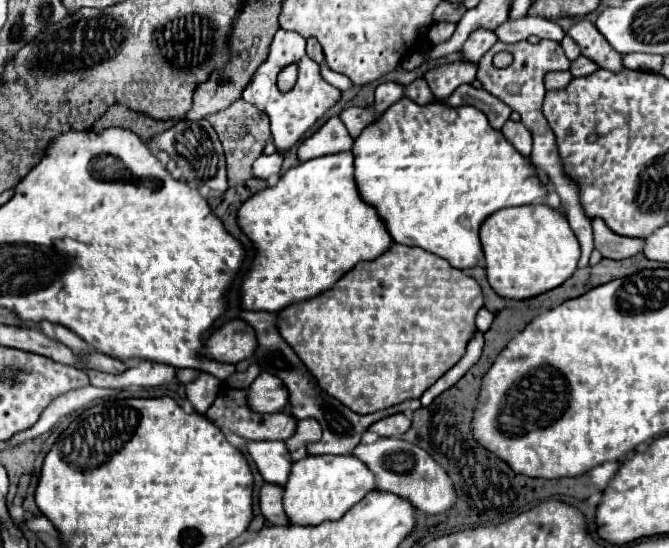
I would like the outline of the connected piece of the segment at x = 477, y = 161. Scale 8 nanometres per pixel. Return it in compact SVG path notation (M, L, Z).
M402 98L400 102L396 102L394 106L390 106L384 114L380 114L372 124L368 124L368 126L362 130L362 134L356 138L356 142L350 138L346 126L344 126L338 118L332 116L318 132L314 132L312 136L308 136L308 138L302 140L302 144L298 146L298 158L300 158L300 162L306 162L306 160L312 160L312 158L320 158L320 156L328 156L328 154L338 154L338 152L348 152L348 150L352 150L352 154L354 154L356 184L358 184L360 196L364 198L364 202L372 204L372 206L378 210L380 218L384 218L386 228L388 228L388 232L392 234L394 242L406 244L406 246L420 246L420 248L424 248L426 252L432 252L432 254L436 254L436 256L448 260L450 266L460 268L460 270L464 270L464 268L474 268L474 266L478 266L480 260L484 258L478 232L480 232L480 226L484 224L484 220L486 220L490 214L494 214L494 212L498 212L498 210L502 210L502 208L508 208L508 206L522 206L522 204L534 204L534 202L540 204L540 202L544 202L546 196L548 196L548 188L546 188L546 184L538 178L538 168L532 164L532 160L530 160L528 156L520 154L510 142L506 142L506 138L502 136L502 132L500 132L500 130L494 130L494 128L490 126L487 117L484 116L478 108L474 108L474 106L458 106L458 108L454 108L454 106L448 106L448 104L444 104L444 102L432 102L432 104L420 106L420 104L416 104L416 102L408 100L408 98Z

